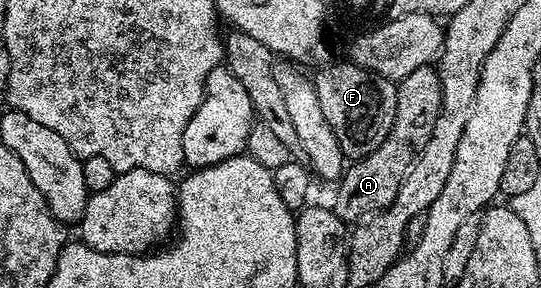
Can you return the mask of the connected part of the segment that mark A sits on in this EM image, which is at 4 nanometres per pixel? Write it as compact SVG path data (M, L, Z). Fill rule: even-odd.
M435 67L419 68L414 70L414 74L406 74L406 78L398 81L394 126L390 126L386 142L382 142L378 150L353 159L338 181L340 189L336 192L334 211L340 220L360 222L392 205L413 162L426 146L426 142L430 142L430 134L434 130L441 104L442 82Z

